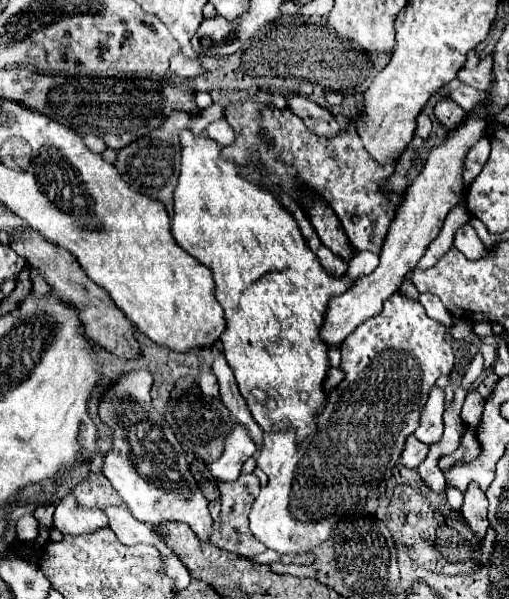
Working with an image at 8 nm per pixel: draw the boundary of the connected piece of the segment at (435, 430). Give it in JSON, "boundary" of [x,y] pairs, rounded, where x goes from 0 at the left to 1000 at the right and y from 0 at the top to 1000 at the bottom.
{"boundary":[[[853,646],[845,653],[837,683],[825,693],[825,710],[813,726],[837,743],[853,743],[864,736],[868,716],[872,716],[872,703],[868,703],[868,686],[861,686],[861,646]]]}

